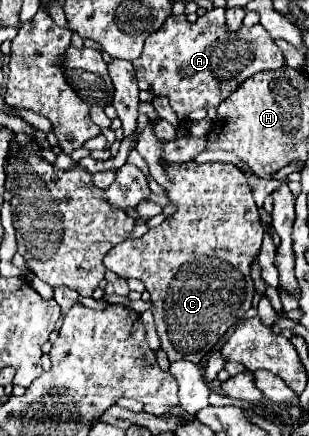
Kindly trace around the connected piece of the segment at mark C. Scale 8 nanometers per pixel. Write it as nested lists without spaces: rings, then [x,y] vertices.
[[[149,124],[141,136],[139,136],[139,142],[137,142],[137,152],[145,158],[147,166],[149,166],[149,172],[151,176],[157,180],[157,184],[161,184],[165,188],[165,194],[169,198],[169,202],[177,208],[171,216],[165,218],[165,222],[161,222],[157,228],[149,228],[147,234],[143,234],[141,238],[135,238],[135,240],[125,240],[121,242],[119,246],[113,246],[113,250],[109,250],[109,254],[103,258],[103,264],[107,266],[107,270],[113,270],[117,272],[119,276],[123,278],[137,278],[145,284],[145,288],[149,290],[151,294],[151,302],[153,302],[153,316],[155,316],[155,326],[157,326],[157,334],[159,334],[159,340],[161,340],[161,346],[163,350],[167,352],[169,360],[179,360],[179,358],[185,358],[185,360],[191,360],[193,364],[197,364],[207,352],[211,352],[219,338],[233,326],[237,324],[243,314],[251,308],[251,300],[253,300],[253,280],[251,280],[251,262],[257,258],[259,250],[261,250],[261,240],[263,240],[263,226],[261,226],[261,218],[259,218],[259,210],[255,206],[255,200],[253,200],[253,190],[249,188],[247,184],[247,176],[233,164],[223,164],[223,162],[213,162],[213,164],[197,164],[197,162],[183,162],[182,164],[168,164],[161,165],[162,143],[155,138],[153,130],[151,130],[153,124]]]

